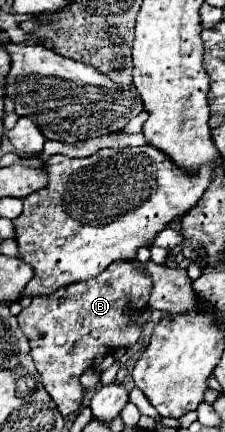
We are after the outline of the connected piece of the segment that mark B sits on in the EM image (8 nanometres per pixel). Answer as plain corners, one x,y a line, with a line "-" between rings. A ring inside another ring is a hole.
115,261
99,273
99,277
67,285
49,297
33,297
31,305
17,315
19,327
29,339
31,357
41,375
43,387
63,415
81,407
83,387
79,377
91,367
93,357
137,343
141,331
133,329
133,325
125,325
125,313
121,313
121,309
125,309
125,301
129,301
129,297
147,305
149,293
149,277
141,277
129,261

